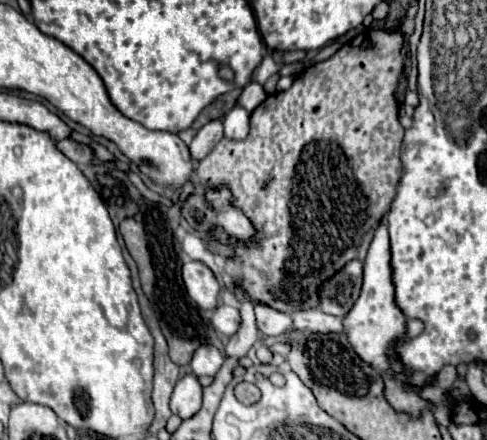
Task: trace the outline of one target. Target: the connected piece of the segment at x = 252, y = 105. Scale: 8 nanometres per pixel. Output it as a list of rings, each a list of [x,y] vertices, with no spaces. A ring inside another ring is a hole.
[[[249,82],[243,88],[243,94],[239,98],[239,106],[243,106],[247,112],[253,112],[265,98],[267,98],[267,94],[263,92],[263,86],[255,84],[255,82]]]

